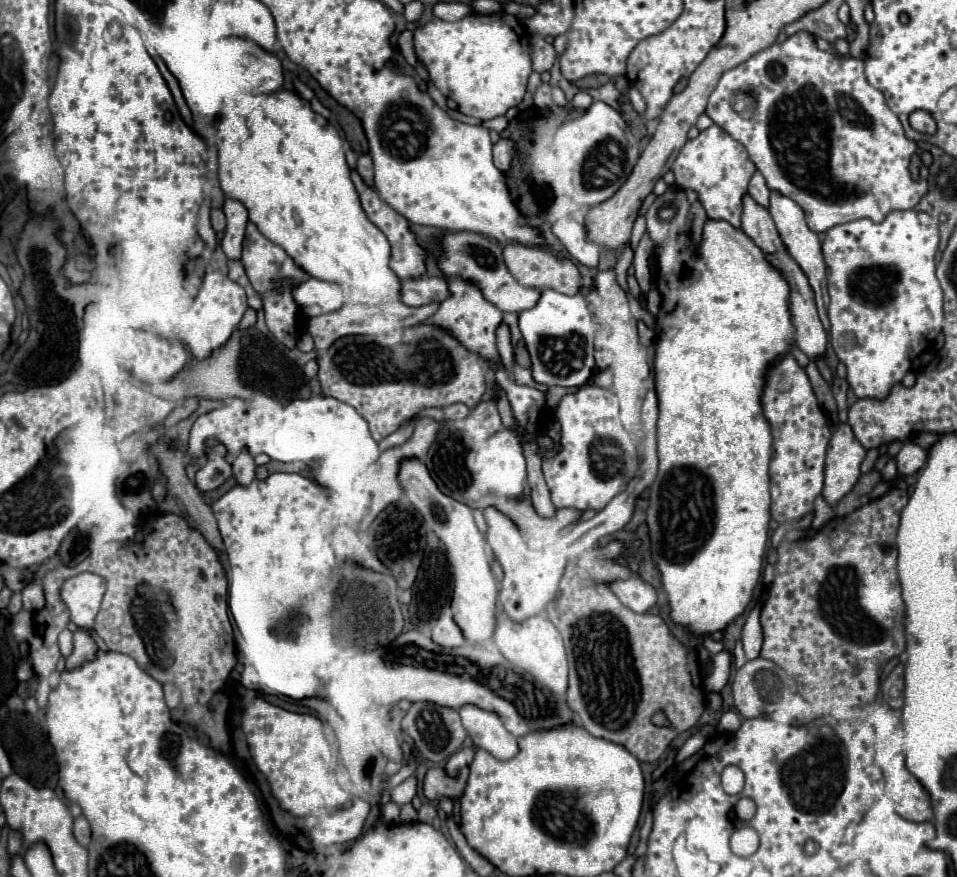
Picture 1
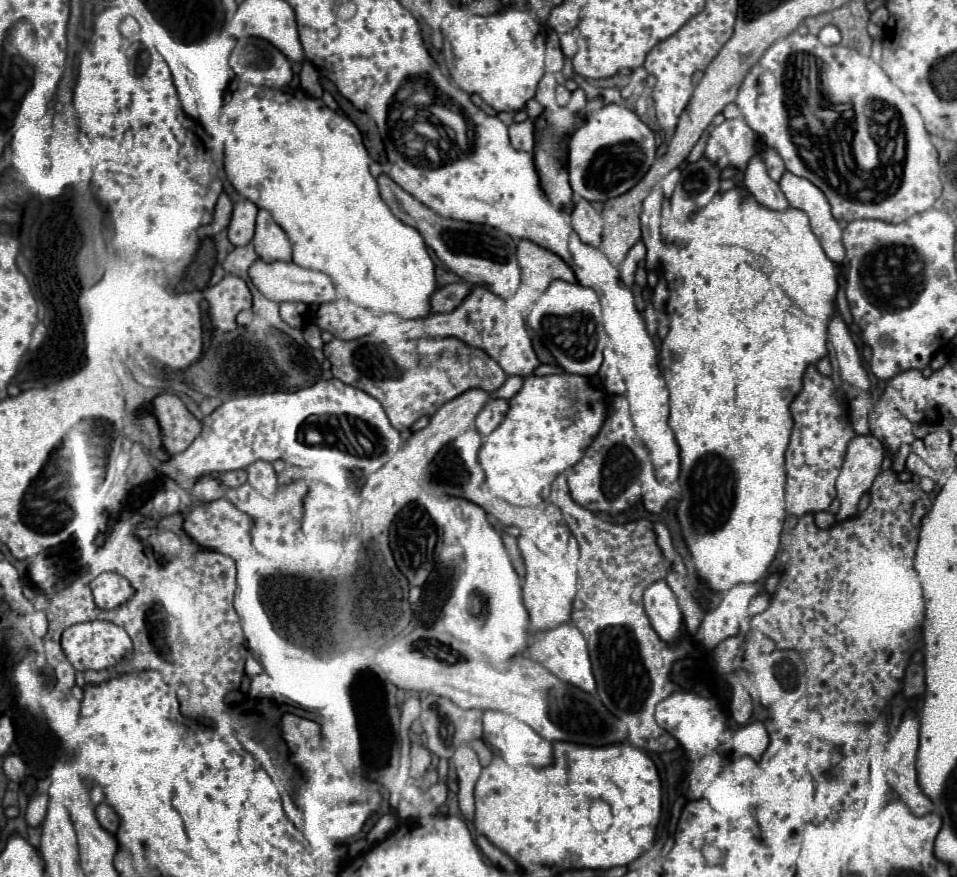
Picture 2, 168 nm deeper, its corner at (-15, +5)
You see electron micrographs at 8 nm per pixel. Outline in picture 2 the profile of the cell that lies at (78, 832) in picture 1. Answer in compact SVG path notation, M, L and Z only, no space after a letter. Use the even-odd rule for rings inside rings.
M105 802L99 804L97 810L95 810L95 814L97 814L97 820L101 822L101 826L107 832L111 832L111 834L117 832L117 828L119 828L119 816L117 816L117 812L109 804L105 804Z

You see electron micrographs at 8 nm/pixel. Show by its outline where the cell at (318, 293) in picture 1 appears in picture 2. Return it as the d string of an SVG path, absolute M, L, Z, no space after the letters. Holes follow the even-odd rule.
M257 258L249 266L249 278L255 284L255 288L269 300L273 302L303 302L303 304L325 304L335 300L335 286L331 278L319 270L309 270L301 268L293 262L263 262Z

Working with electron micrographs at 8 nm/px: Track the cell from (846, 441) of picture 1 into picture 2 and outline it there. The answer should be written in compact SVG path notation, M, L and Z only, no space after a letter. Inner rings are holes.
M855 436L849 442L837 478L837 498L841 500L841 510L837 514L839 522L857 514L857 504L881 472L883 458L883 444L875 436Z

